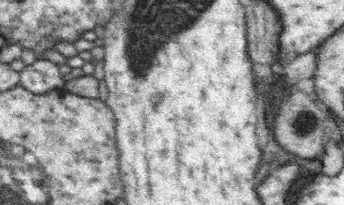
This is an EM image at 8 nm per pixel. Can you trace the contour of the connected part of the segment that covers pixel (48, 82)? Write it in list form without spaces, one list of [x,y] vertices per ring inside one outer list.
[[[37,59],[19,71],[20,84],[33,94],[44,94],[48,90],[64,89],[65,69],[49,60]]]

